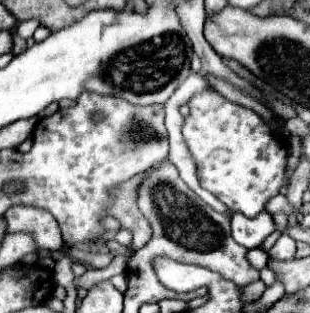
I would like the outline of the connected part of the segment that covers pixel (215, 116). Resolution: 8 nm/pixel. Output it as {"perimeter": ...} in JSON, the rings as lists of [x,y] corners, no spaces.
{"perimeter":[[[215,90],[195,94],[189,100],[189,108],[191,108],[191,114],[185,118],[183,136],[197,162],[201,186],[213,192],[231,212],[241,212],[245,216],[257,216],[259,212],[263,212],[267,200],[275,196],[279,188],[285,184],[287,148],[283,140],[275,132],[271,132],[271,128],[253,110],[241,108],[229,102]]]}

